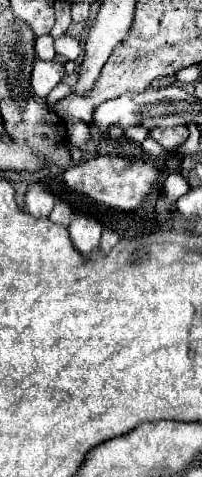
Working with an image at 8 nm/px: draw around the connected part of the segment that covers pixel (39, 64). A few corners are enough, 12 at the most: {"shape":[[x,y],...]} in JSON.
{"shape":[[38,59],[32,91],[44,97],[62,81],[62,63]]}

